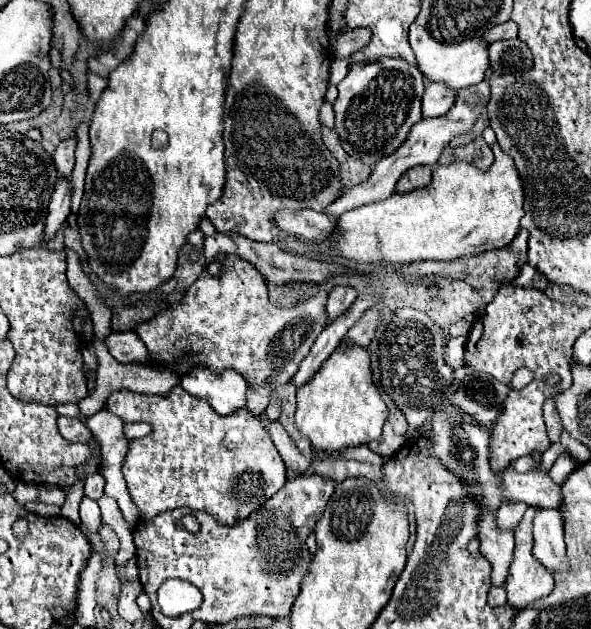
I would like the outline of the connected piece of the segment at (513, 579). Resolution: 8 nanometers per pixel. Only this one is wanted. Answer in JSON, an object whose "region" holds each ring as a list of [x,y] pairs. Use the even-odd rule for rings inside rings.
{"region":[[[528,508],[516,528],[514,560],[510,564],[510,572],[504,584],[508,592],[508,604],[512,608],[526,608],[530,602],[542,596],[548,596],[548,592],[552,592],[552,572],[548,572],[532,556],[534,514],[536,514],[536,508]]]}

